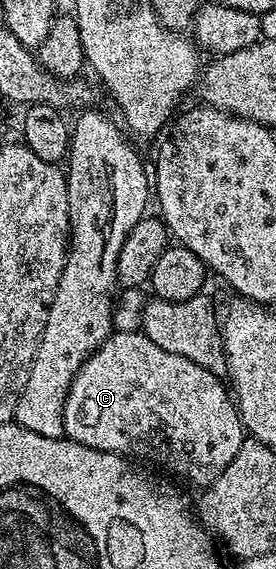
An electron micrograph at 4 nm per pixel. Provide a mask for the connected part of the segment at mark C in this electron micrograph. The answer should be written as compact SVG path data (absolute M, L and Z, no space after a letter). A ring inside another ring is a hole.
M125 329L115 330L91 353L88 361L80 365L64 401L62 429L65 438L80 445L125 455L131 461L155 463L195 483L198 489L209 487L224 469L228 469L228 461L236 457L244 438L238 408L227 384L219 376L196 365L196 361L188 361L188 357L152 345L146 335Z

